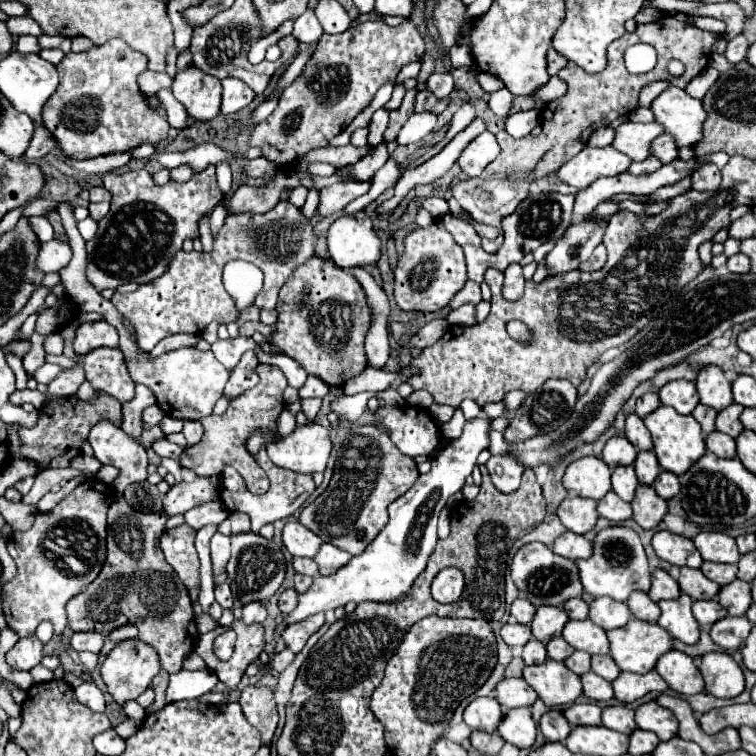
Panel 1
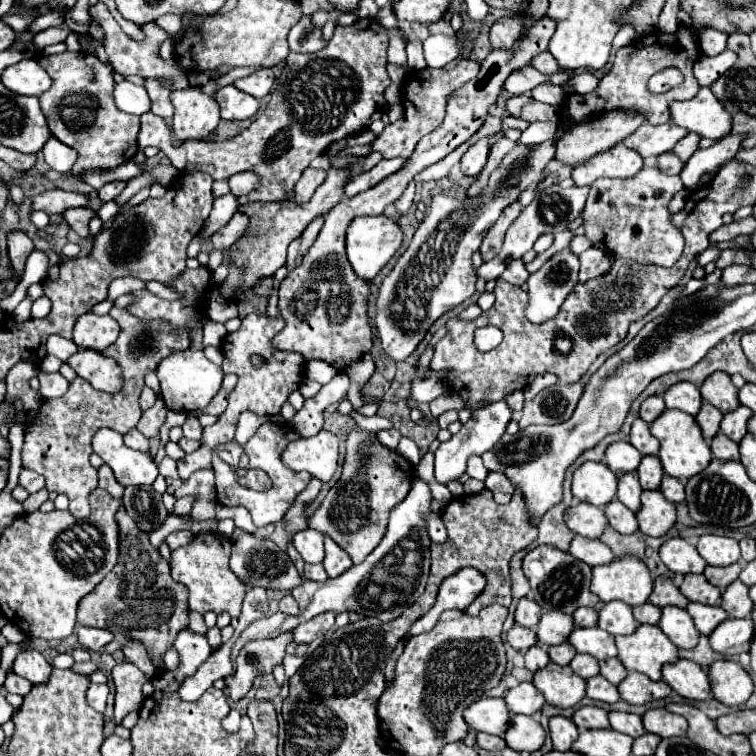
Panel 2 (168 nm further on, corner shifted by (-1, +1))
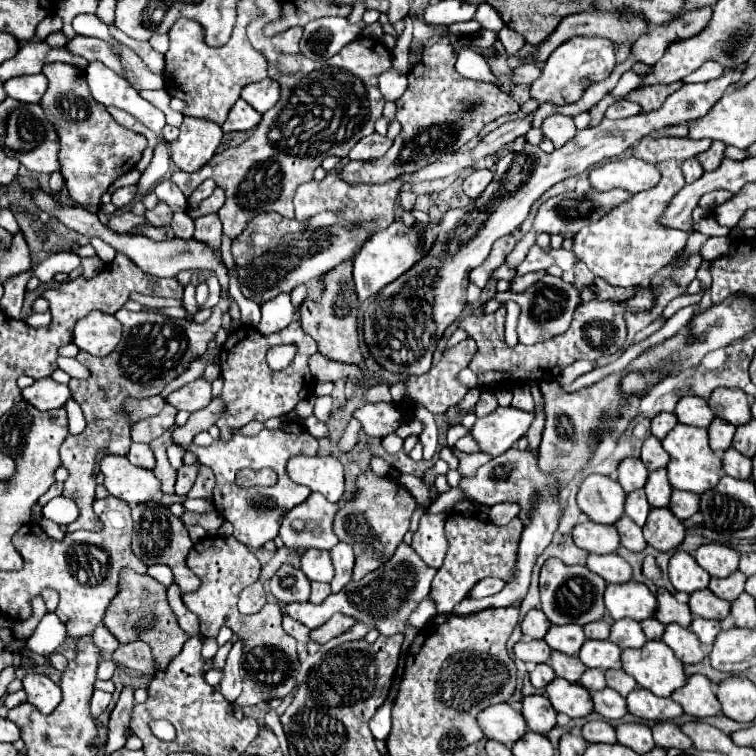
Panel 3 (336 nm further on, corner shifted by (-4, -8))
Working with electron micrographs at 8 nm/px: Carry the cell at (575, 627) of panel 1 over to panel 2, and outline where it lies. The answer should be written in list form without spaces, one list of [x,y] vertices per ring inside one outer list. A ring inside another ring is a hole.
[[[574,627],[574,631],[568,637],[568,643],[576,647],[578,653],[588,653],[596,659],[616,657],[618,653],[614,637],[598,627]]]

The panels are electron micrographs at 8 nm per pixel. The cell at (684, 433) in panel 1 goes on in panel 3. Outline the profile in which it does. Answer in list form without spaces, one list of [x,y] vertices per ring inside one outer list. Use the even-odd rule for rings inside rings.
[[[677,424],[665,438],[663,448],[671,456],[671,462],[667,466],[669,482],[675,490],[685,490],[693,494],[703,494],[717,486],[721,478],[721,458],[711,450],[707,430],[693,428],[687,424]]]

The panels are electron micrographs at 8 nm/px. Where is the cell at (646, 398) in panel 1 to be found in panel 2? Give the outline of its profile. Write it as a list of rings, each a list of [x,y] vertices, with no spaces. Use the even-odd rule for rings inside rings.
[[[650,395],[640,405],[640,419],[644,419],[646,423],[652,423],[664,409],[666,409],[664,399],[660,395]]]

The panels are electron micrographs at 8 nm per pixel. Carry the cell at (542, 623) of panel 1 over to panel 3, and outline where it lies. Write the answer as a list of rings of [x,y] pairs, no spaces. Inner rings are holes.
[[[565,624],[565,626],[551,626],[551,630],[545,636],[545,642],[563,654],[577,654],[581,650],[581,646],[585,644],[585,634],[583,628],[579,628],[577,624]]]

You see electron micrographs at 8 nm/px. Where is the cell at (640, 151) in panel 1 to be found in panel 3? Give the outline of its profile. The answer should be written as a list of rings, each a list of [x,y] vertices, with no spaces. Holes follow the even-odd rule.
[[[643,138],[643,142],[637,142],[633,146],[635,156],[639,156],[645,162],[651,164],[659,164],[667,158],[675,158],[675,160],[689,160],[695,158],[697,154],[709,150],[713,142],[711,140],[693,140],[693,138]]]

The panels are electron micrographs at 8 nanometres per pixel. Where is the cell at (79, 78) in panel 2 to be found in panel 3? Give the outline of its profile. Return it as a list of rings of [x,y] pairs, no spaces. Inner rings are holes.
[[[51,62],[43,66],[43,74],[49,78],[49,88],[39,104],[55,126],[61,142],[59,162],[65,186],[79,206],[97,208],[107,188],[119,176],[137,166],[143,150],[147,148],[147,138],[117,124],[115,118],[105,110],[105,106],[91,98],[81,70],[75,70],[73,66],[67,66],[63,62]]]

